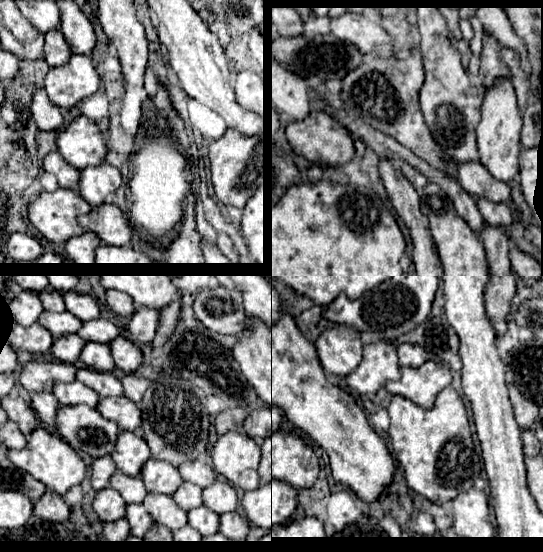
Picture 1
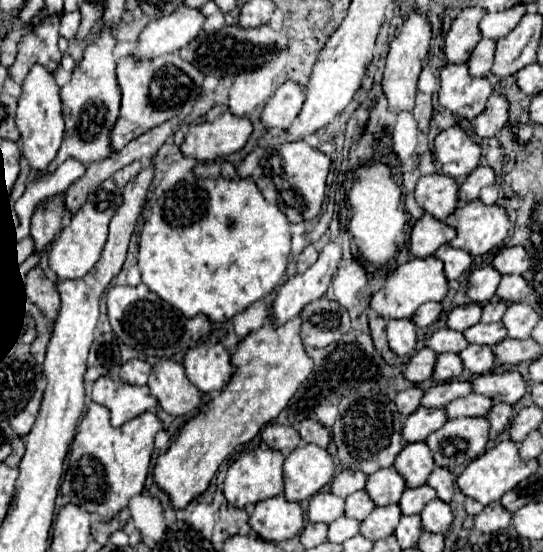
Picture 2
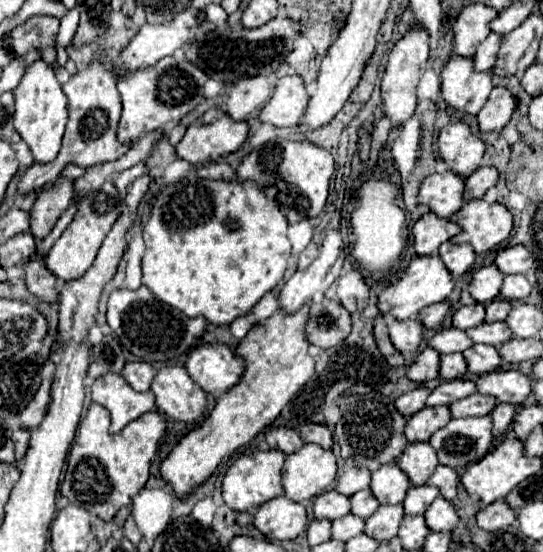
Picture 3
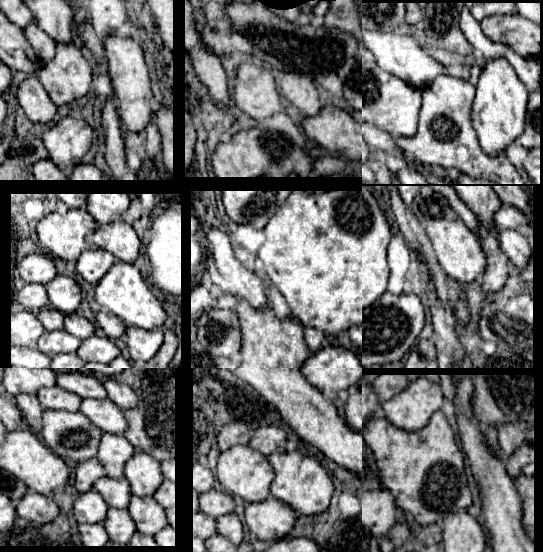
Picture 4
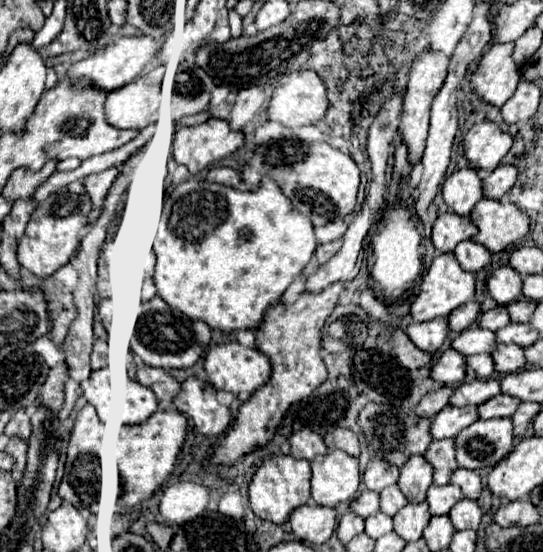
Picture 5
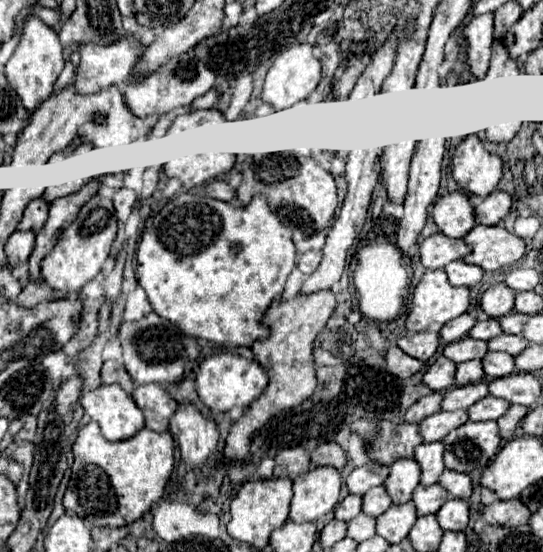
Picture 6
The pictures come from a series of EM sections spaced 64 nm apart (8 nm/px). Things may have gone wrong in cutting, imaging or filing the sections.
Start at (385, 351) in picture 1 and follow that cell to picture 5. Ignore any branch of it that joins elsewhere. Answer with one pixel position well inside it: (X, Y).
(198, 401)

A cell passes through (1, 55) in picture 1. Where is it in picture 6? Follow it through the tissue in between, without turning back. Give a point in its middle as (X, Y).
(539, 64)

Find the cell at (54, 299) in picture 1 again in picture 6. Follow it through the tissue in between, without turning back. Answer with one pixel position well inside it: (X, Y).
(512, 324)

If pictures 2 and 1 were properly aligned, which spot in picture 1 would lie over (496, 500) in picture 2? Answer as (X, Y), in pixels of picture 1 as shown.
(45, 488)

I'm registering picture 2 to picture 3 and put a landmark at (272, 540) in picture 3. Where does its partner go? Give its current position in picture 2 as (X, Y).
(272, 540)

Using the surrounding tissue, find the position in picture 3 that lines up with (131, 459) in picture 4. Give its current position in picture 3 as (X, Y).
(405, 466)

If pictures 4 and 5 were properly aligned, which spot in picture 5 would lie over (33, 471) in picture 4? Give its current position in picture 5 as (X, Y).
(518, 480)

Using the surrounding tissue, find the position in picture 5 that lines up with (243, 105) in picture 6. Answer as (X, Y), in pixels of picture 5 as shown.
(247, 120)

